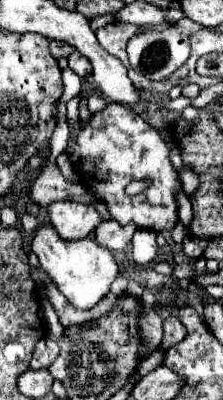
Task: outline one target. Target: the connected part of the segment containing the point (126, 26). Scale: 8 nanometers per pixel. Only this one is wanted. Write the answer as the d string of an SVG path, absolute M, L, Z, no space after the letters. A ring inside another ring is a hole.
M116 21L116 23L108 23L108 25L100 27L96 31L96 37L98 37L100 45L108 53L112 53L114 57L118 57L122 61L128 61L126 59L126 43L128 43L128 39L134 37L134 35L138 35L138 33L142 33L142 31L146 31L146 29L160 31L160 29L164 29L164 25L170 25L170 23L164 21L162 25L156 25L156 27L138 27L138 25L130 25L130 23Z

